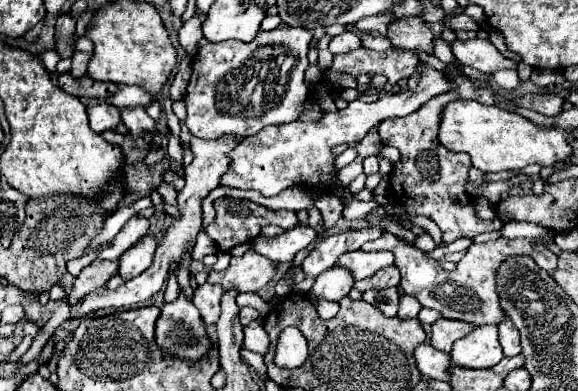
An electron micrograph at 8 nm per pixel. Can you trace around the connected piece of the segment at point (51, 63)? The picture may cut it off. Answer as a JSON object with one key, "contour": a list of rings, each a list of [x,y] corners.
{"contour":[[[54,49],[45,51],[42,56],[42,63],[45,66],[46,70],[52,75],[56,75],[56,65],[60,60],[59,55]]]}

